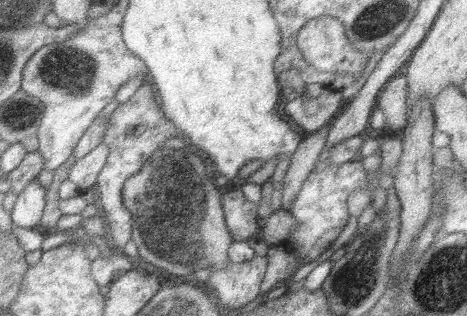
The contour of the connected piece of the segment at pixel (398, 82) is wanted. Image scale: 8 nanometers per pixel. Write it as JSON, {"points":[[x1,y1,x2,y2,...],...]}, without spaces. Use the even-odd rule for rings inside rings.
{"points":[[396,75,390,79,384,89,378,93,378,103,376,107,384,113,386,117,386,135,400,137,400,131,408,123,408,93,406,93,406,77]]}

